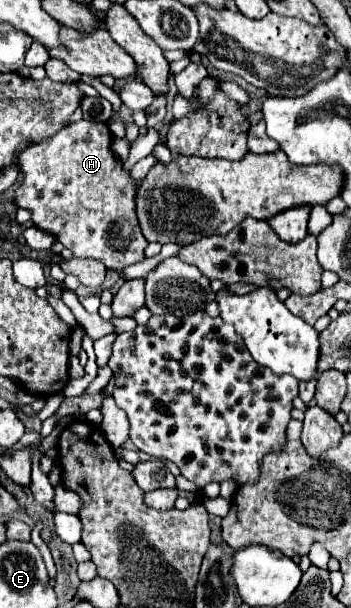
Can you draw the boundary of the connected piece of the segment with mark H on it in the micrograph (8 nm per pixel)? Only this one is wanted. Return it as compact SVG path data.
M78 121L64 127L54 137L26 147L20 155L20 169L24 173L24 181L16 191L16 203L20 207L30 209L32 223L56 235L60 243L68 247L76 257L98 259L108 269L122 271L124 267L144 259L144 249L148 241L138 227L138 219L134 211L134 195L138 181L132 181L130 173L122 169L122 165L114 159L110 143L112 143L112 133L106 123Z

